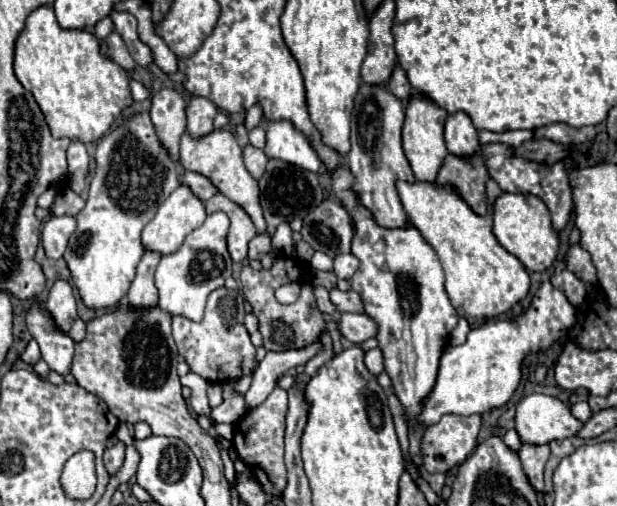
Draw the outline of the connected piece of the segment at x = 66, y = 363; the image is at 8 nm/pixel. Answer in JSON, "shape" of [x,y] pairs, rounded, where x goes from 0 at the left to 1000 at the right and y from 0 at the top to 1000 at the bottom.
{"shape":[[[55,591],[42,619],[42,646],[49,662],[62,674],[68,709],[78,725],[97,741],[113,733],[117,702],[120,702],[120,674],[110,658],[97,658],[97,646],[84,626],[78,626],[78,611]]]}

